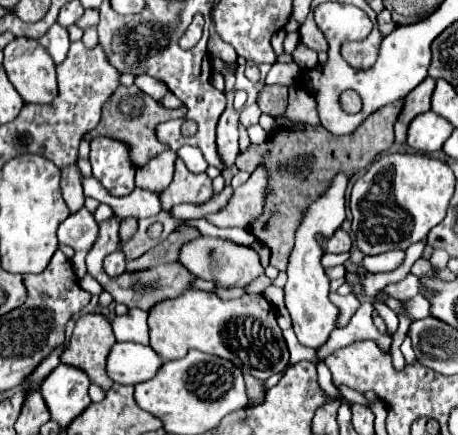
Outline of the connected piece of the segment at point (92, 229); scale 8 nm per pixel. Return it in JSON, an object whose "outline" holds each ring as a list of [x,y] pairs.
{"outline":[[[85,205],[77,213],[71,213],[59,227],[59,243],[75,249],[75,257],[71,259],[71,263],[77,273],[77,279],[81,279],[87,273],[85,255],[95,245],[97,233],[99,233],[99,223],[95,221],[93,213],[87,211]]]}

